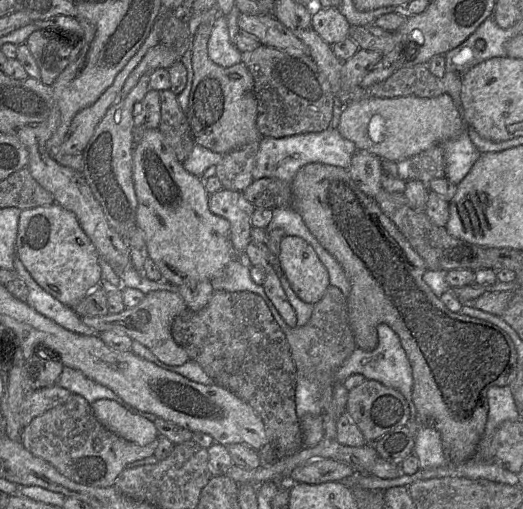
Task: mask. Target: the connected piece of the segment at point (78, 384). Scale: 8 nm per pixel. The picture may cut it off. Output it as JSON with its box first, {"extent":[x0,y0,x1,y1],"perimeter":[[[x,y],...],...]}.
{"extent":[56,366,159,422],"perimeter":[[[64,366],[63,371],[56,384],[62,388],[65,388],[71,393],[82,396],[90,404],[100,399],[109,399],[119,403],[133,414],[142,416],[152,422],[159,418],[152,413],[143,412],[129,405],[111,389],[95,382],[80,371],[68,366]]]}

